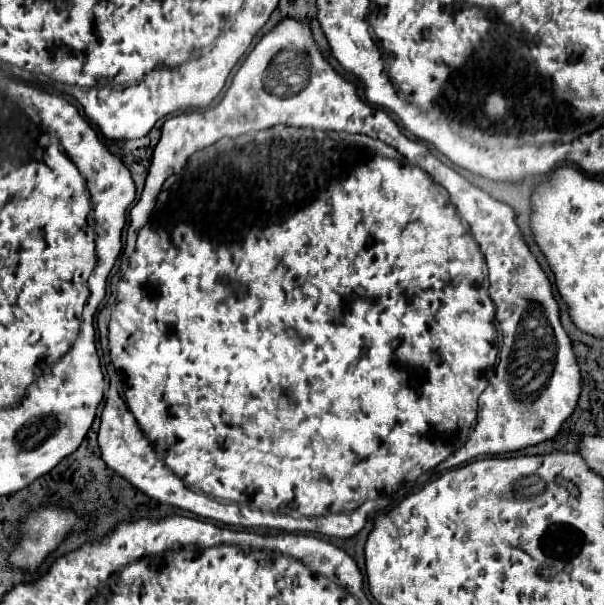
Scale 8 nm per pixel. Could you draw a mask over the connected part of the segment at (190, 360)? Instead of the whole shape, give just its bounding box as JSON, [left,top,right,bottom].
[98,18,580,538]

